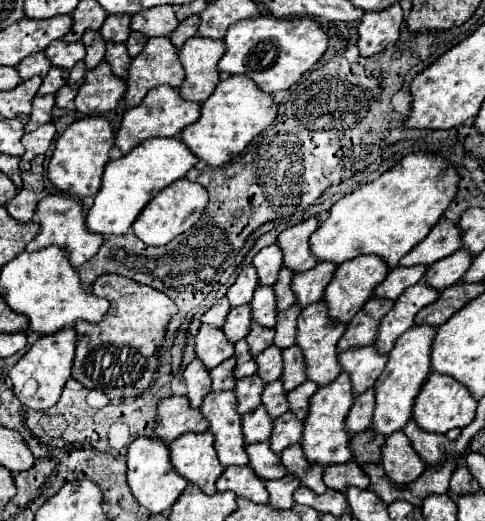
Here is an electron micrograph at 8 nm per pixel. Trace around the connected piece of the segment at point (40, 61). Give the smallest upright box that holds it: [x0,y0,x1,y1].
[17,52,51,80]

